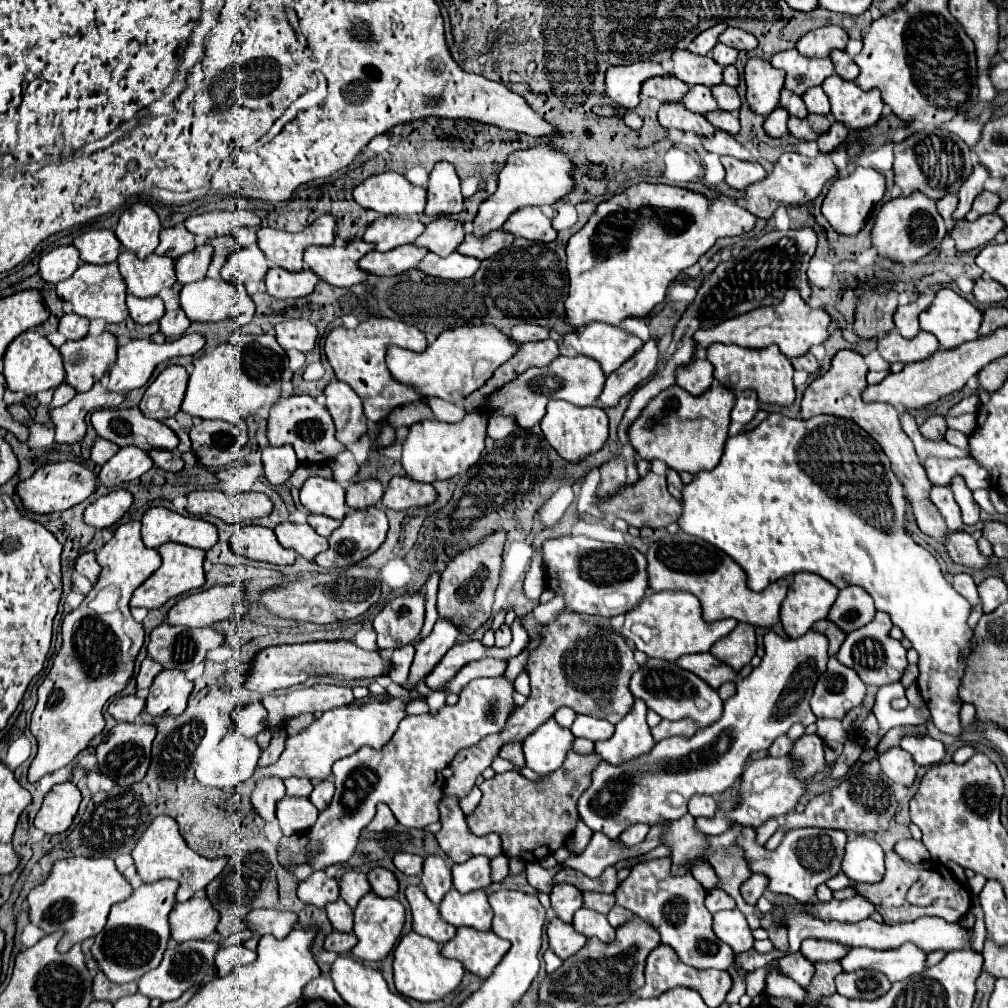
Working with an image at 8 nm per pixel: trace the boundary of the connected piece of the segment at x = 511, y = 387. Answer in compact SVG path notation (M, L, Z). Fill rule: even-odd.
M557 356L549 366L529 368L511 384L505 384L503 388L495 390L487 398L487 408L483 408L483 414L517 416L521 428L531 428L539 424L541 418L545 416L545 406L549 400L567 400L575 406L593 406L599 394L603 392L603 384L605 384L605 374L599 368L597 360L589 356L575 356L575 358Z

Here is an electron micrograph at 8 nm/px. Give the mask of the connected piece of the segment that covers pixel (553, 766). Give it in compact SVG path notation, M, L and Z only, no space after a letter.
M553 718L547 720L531 736L527 736L527 740L523 740L525 766L541 776L559 770L565 754L571 750L571 742L573 734L569 728L557 726Z

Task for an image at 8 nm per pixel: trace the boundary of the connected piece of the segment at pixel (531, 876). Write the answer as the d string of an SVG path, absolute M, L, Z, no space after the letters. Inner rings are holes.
M531 862L531 864L527 864L527 868L525 868L527 882L529 882L537 892L549 894L551 888L555 886L555 884L553 884L553 878L555 878L555 872L559 872L559 868L563 868L563 864L557 864L555 868L545 870L545 868L539 866L539 862Z

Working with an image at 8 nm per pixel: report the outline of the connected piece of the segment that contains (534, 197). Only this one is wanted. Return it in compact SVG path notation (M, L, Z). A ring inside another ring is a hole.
M545 144L535 146L531 150L513 152L507 158L507 164L499 174L497 192L493 196L489 196L479 206L479 214L477 214L475 222L473 222L475 236L485 236L485 234L489 234L493 230L499 230L515 210L521 210L525 206L553 204L559 198L563 198L565 194L569 194L573 190L571 170L573 170L571 160L561 150L555 150L555 148L545 146Z

